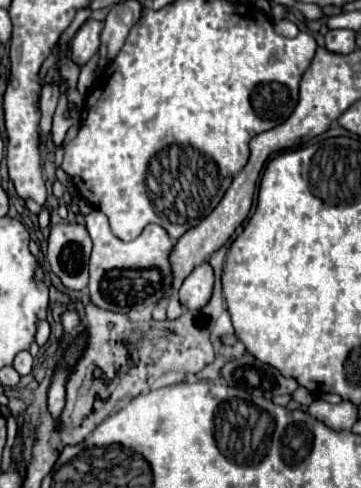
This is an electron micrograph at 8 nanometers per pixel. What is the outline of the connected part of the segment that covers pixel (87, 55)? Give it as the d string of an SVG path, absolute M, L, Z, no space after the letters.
M89 19L79 27L79 31L73 37L71 45L71 59L75 65L83 67L99 49L99 35L101 35L103 23Z

